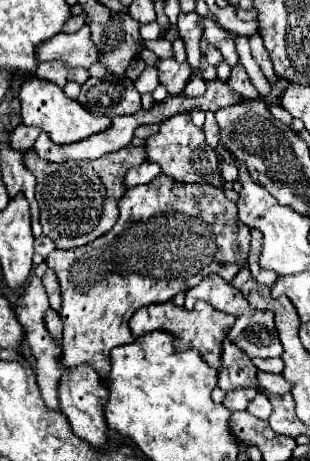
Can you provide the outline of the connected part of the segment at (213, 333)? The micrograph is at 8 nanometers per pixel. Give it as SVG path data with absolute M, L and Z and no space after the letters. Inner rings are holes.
M165 302L165 304L143 306L141 310L137 310L133 314L133 318L129 320L129 326L131 326L131 332L133 332L135 338L139 338L143 334L149 334L149 332L155 332L155 330L169 332L169 334L175 336L175 348L179 348L179 350L195 348L211 368L219 370L219 366L221 366L221 346L223 346L223 340L227 338L231 326L233 326L233 316L215 310L207 302L197 302L195 310L191 310L191 312L175 306L173 302Z

